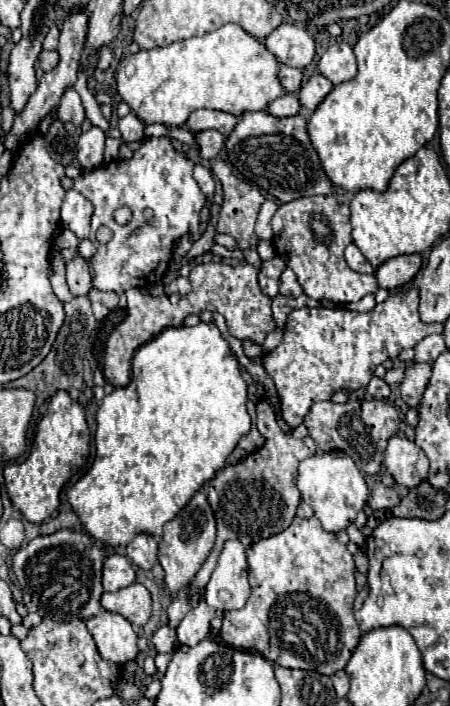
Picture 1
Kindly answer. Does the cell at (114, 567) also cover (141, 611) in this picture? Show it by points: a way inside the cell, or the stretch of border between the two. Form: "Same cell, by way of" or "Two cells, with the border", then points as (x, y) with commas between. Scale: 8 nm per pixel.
Two cells, with the border (104, 592), (119, 591), (119, 589), (124, 589), (125, 587), (128, 587), (129, 585), (132, 585), (135, 582)

